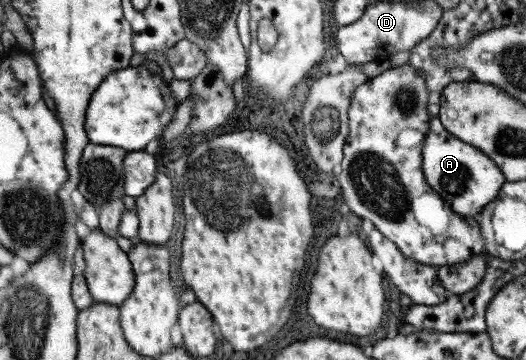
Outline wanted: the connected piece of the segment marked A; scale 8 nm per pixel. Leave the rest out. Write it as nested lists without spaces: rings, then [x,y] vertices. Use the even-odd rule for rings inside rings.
[[[437,116],[430,117],[429,130],[421,147],[421,168],[431,190],[461,216],[476,217],[488,202],[496,198],[505,181],[493,160],[447,132]]]

